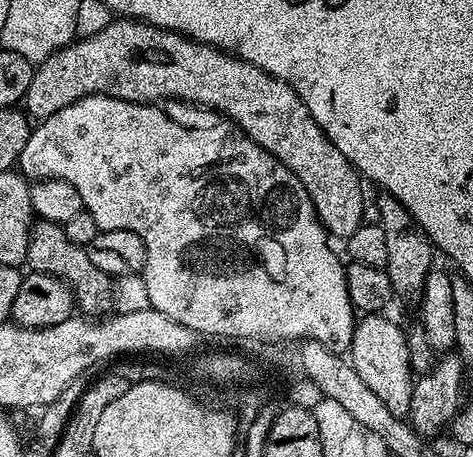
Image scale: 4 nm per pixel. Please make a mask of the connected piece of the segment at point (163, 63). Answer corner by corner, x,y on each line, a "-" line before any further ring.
117,16
112,20
114,22
109,22
102,30
95,31
90,38
82,37
70,42
62,50
56,50
47,61
34,69
33,79
23,99
23,109
30,119
40,120
55,116
59,108
67,108
75,100
85,98
88,94
106,94
132,102
161,100
157,98
182,98
185,102
198,102
201,106
222,110
225,113
222,115
228,121
238,126
248,138
255,140
255,144
262,146
284,166
291,168
295,176
299,176
303,188
307,188
315,204
318,218
334,239
346,240
363,225
365,198
361,195
362,179
347,160
347,156
343,156
343,152
339,152
339,148
331,144
323,128
315,124
311,112
307,112
307,104
299,100
297,93
288,84
271,77
263,72
263,68
247,60
237,58
234,54
226,54
224,50
217,50
214,46
194,42
174,30
161,30
149,22
124,16

